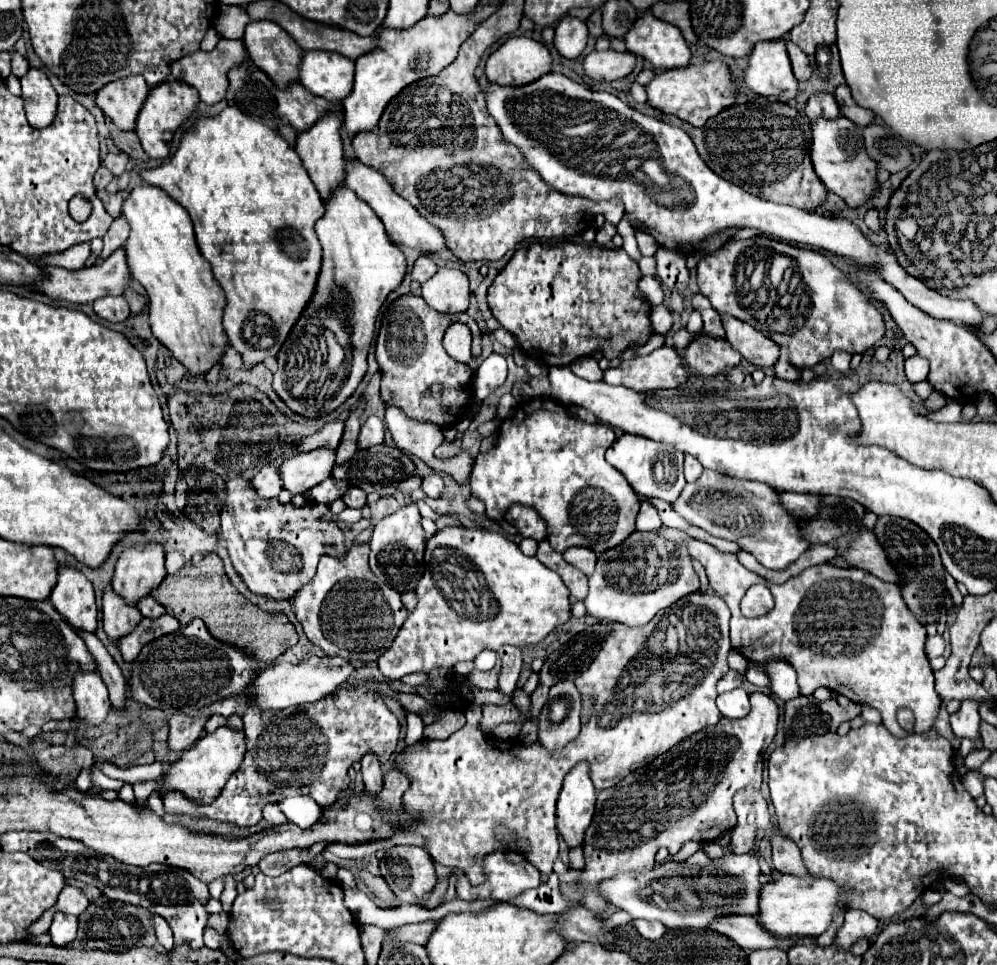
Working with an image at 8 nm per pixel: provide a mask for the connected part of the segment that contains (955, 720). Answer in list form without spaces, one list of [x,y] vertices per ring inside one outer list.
[[[963,700],[961,708],[955,714],[951,714],[951,728],[953,728],[955,736],[969,738],[973,742],[981,740],[979,706],[981,706],[981,700]]]

